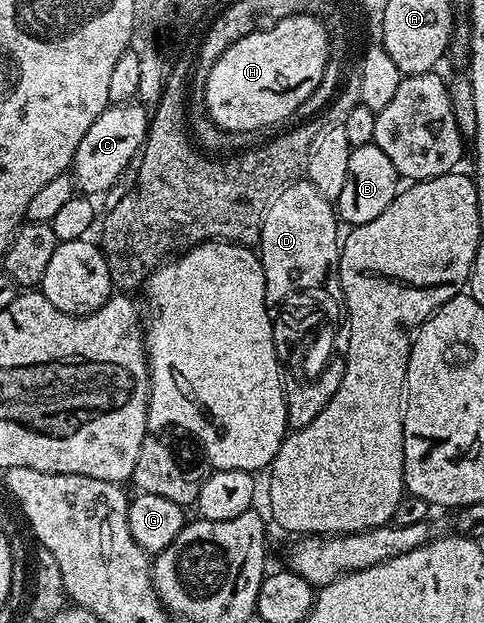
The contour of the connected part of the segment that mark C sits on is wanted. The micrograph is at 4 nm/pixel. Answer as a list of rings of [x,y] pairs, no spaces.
[[[128,102],[126,104],[111,104],[109,107],[107,107],[104,112],[100,114],[100,116],[97,118],[97,122],[93,122],[93,126],[89,126],[89,130],[85,130],[85,138],[81,138],[81,146],[77,146],[77,150],[75,151],[75,159],[73,161],[73,179],[75,181],[76,189],[82,195],[88,197],[88,198],[99,198],[99,195],[102,194],[102,192],[107,192],[110,190],[111,187],[114,186],[115,183],[119,180],[119,175],[122,174],[123,171],[126,170],[127,167],[132,167],[133,161],[140,155],[143,141],[147,139],[147,126],[149,123],[149,112],[148,109],[143,109],[141,105],[139,105],[139,102]]]

